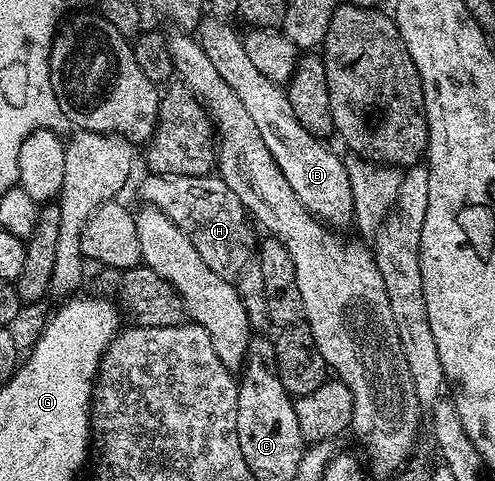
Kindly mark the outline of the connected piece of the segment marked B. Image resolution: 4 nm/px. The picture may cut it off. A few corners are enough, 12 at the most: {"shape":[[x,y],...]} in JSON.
{"shape":[[195,30],[219,78],[306,211],[353,224],[344,159],[295,118],[286,89],[243,50],[242,33]]}

